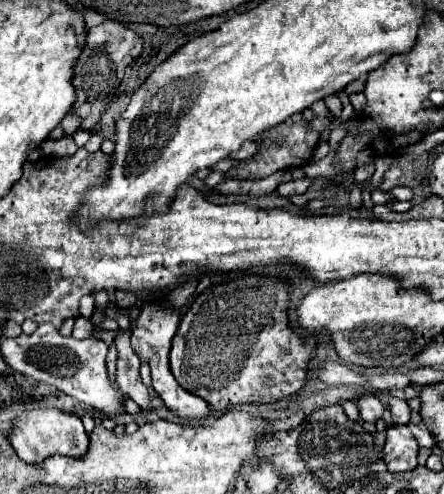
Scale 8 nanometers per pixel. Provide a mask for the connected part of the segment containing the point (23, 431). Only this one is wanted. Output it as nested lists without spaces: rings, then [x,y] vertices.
[[[43,409],[43,411],[25,413],[23,417],[19,417],[19,421],[15,421],[15,431],[9,437],[9,441],[21,461],[35,463],[35,465],[43,463],[53,453],[79,459],[87,453],[87,445],[89,445],[81,419],[75,413],[65,413],[59,409]]]

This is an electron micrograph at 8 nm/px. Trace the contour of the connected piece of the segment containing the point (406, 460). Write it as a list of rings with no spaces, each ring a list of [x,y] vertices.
[[[393,425],[387,431],[387,441],[383,449],[383,459],[389,471],[409,471],[417,467],[417,439],[409,433],[407,425]]]

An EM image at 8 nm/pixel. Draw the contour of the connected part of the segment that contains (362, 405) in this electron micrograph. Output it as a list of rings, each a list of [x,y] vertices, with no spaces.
[[[363,395],[357,401],[357,407],[359,407],[363,421],[367,421],[367,423],[377,423],[383,417],[383,411],[385,411],[381,399],[377,399],[375,395]]]

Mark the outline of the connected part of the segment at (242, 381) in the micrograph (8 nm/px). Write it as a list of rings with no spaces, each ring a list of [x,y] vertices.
[[[265,275],[239,277],[205,289],[183,315],[171,343],[171,371],[177,383],[197,393],[197,397],[205,399],[215,411],[227,411],[243,403],[269,403],[299,391],[305,381],[307,361],[313,357],[315,339],[307,337],[303,343],[301,335],[289,329],[285,315],[287,293],[289,289],[279,279]]]

